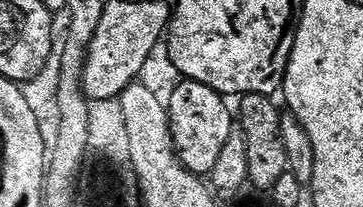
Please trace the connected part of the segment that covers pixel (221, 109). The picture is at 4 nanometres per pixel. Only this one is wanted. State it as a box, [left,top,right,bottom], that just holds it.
[167,81,235,177]

